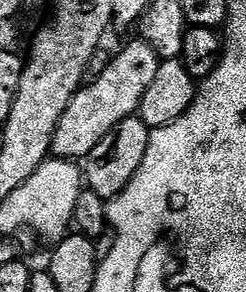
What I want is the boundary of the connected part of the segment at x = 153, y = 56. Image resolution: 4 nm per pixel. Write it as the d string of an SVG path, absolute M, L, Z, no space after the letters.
M135 40L130 42L110 63L106 71L95 82L87 81L72 96L68 108L64 108L64 116L60 116L60 124L56 124L56 132L52 136L50 152L56 158L84 160L120 124L125 118L135 117L140 100L144 100L144 92L148 92L148 84L156 76L156 68L160 59L158 53L147 42Z

